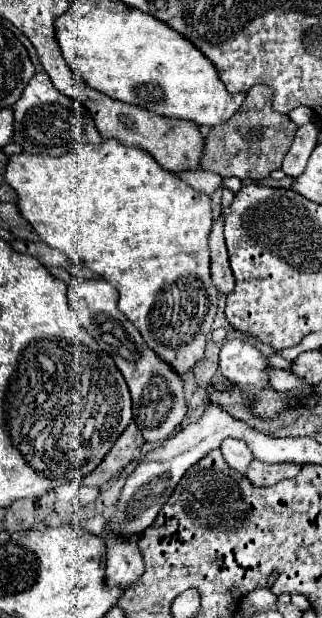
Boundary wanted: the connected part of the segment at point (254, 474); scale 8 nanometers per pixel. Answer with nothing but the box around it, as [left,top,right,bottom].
[247,459,301,487]

